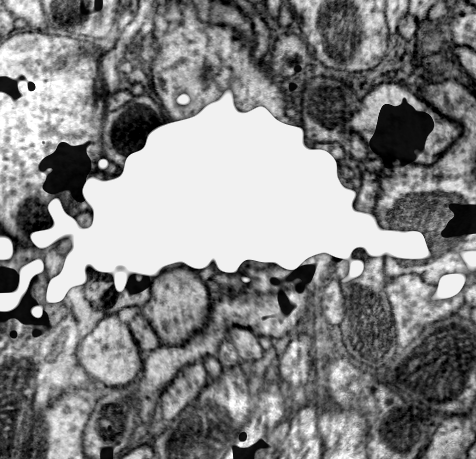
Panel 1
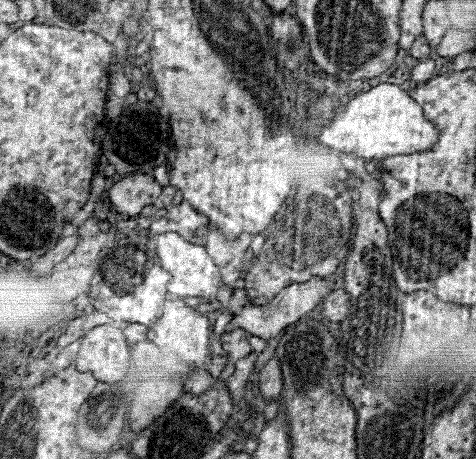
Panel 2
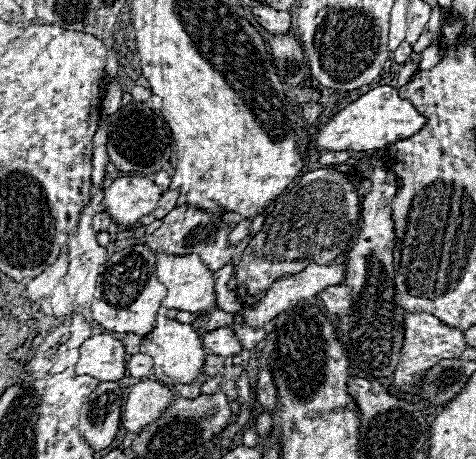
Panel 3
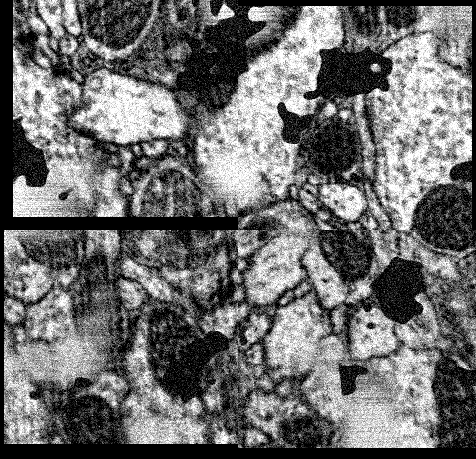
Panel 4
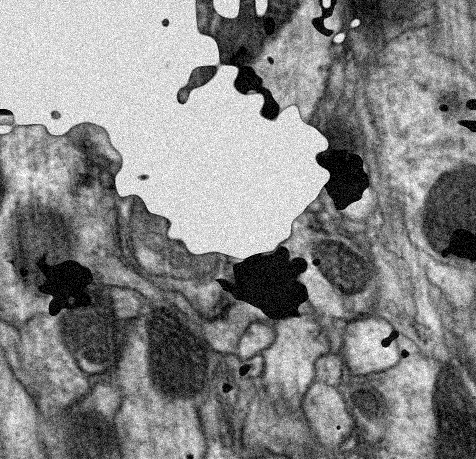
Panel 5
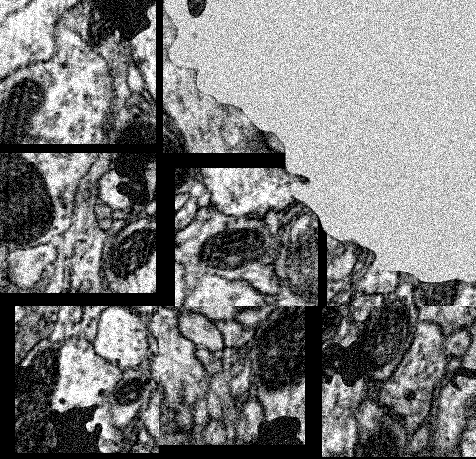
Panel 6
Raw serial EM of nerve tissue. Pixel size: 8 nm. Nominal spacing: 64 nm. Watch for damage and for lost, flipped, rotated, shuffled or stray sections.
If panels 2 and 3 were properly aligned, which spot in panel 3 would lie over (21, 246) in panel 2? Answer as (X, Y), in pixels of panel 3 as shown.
(23, 258)

